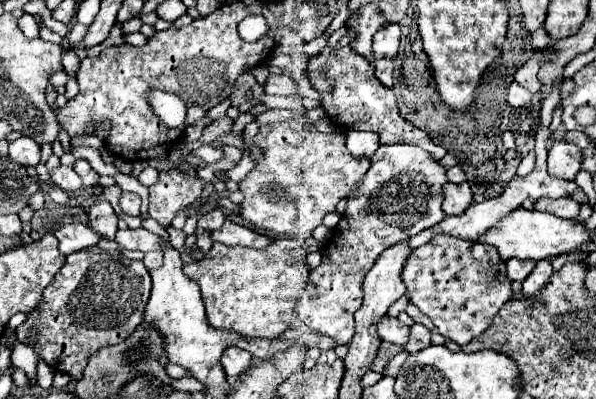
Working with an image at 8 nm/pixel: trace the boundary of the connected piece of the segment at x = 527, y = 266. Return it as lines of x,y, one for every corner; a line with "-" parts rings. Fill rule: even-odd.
513,258
513,260
507,260
507,262
505,262
505,268
507,268
509,280
519,280
519,282
523,282
523,280
531,274
531,270
535,268
535,262

